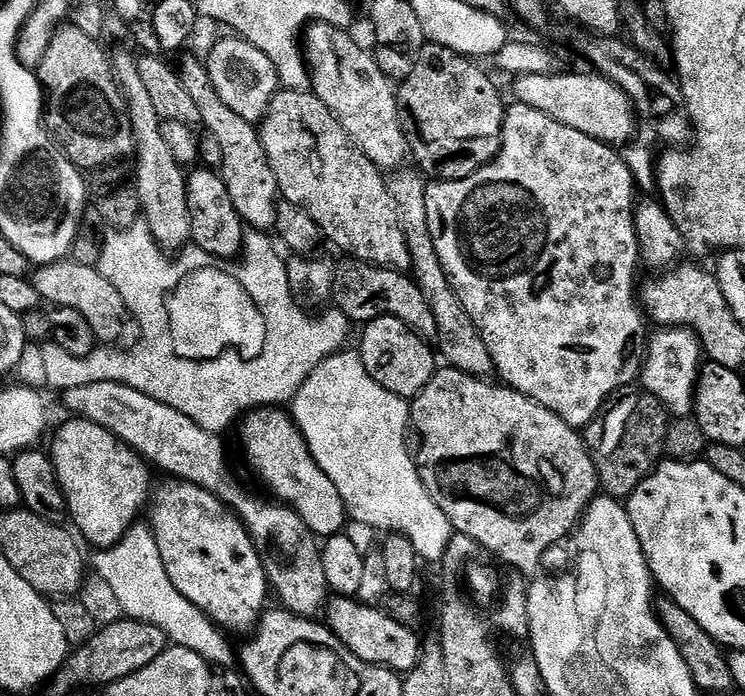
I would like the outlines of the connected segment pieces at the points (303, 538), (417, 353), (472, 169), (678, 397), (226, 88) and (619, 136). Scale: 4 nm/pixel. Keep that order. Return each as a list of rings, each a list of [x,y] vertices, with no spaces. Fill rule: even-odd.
[[[120,380],[78,386],[65,391],[62,398],[65,406],[84,420],[108,416],[106,427],[116,435],[117,441],[123,442],[145,461],[153,465],[156,463],[162,471],[169,472],[169,477],[188,480],[224,501],[239,516],[257,548],[267,557],[268,583],[274,596],[284,603],[281,605],[287,611],[297,618],[312,618],[320,607],[320,611],[325,607],[330,589],[322,570],[322,548],[317,537],[293,507],[272,498],[263,500],[250,489],[244,488],[243,482],[232,473],[228,465],[228,456],[224,453],[224,444],[219,435],[207,432],[186,414],[139,393],[127,382]]]
[[[379,316],[363,325],[364,333],[360,336],[358,350],[373,365],[380,364],[384,376],[379,377],[380,384],[396,396],[415,398],[428,385],[430,378],[438,371],[437,353],[433,345],[425,337],[413,332],[404,321],[397,316]]]
[[[425,43],[424,47],[420,50],[420,55],[417,56],[416,62],[413,65],[408,76],[403,79],[402,86],[399,85],[397,91],[397,100],[401,104],[402,119],[404,122],[404,133],[408,135],[408,146],[411,155],[414,160],[417,160],[419,171],[423,173],[425,177],[435,178],[437,181],[460,181],[473,176],[478,169],[484,167],[485,165],[491,163],[493,159],[497,156],[500,147],[502,145],[502,130],[504,124],[504,116],[506,109],[506,101],[504,102],[500,92],[496,89],[496,84],[479,68],[477,61],[475,59],[461,56],[458,52],[452,52],[449,48],[443,48],[441,45],[436,45],[434,43]]]
[[[660,328],[651,333],[642,369],[643,391],[649,392],[672,418],[688,418],[696,407],[697,383],[702,373],[700,337],[690,328]]]
[[[243,38],[220,40],[206,56],[206,67],[214,90],[238,118],[246,118],[246,122],[259,125],[269,115],[272,99],[276,96],[276,88],[281,87],[280,75],[276,72],[274,62],[266,58],[258,46]]]
[[[556,71],[553,74],[532,73],[525,76],[516,76],[511,82],[514,100],[518,103],[525,103],[526,106],[534,107],[548,115],[555,122],[560,122],[571,130],[581,131],[582,134],[589,135],[590,138],[600,140],[604,144],[611,146],[624,146],[637,135],[638,119],[636,112],[632,109],[632,100],[616,85],[615,79],[601,76],[595,71],[588,72],[565,72]]]

